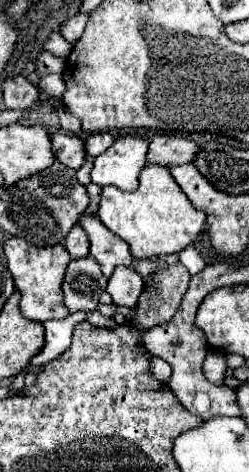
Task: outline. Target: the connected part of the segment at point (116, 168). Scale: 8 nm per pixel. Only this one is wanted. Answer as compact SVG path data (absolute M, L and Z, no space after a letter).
M127 136L95 158L91 180L99 186L117 186L121 190L135 190L139 172L147 166L149 142L143 138Z

